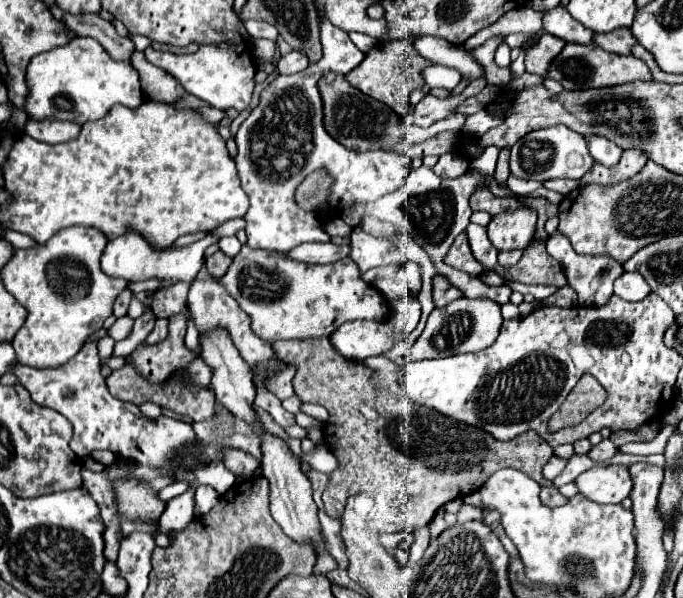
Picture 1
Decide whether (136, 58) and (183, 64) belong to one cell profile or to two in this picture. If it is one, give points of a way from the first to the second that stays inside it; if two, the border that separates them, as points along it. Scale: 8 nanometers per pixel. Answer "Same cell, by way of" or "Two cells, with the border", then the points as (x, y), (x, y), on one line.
Two cells, with the border (143, 52), (149, 63), (173, 75), (185, 88), (186, 94)

